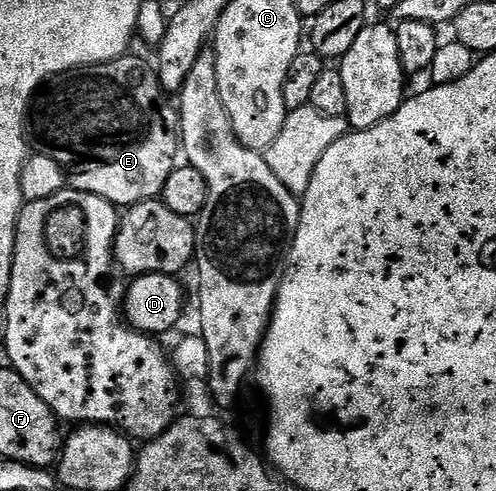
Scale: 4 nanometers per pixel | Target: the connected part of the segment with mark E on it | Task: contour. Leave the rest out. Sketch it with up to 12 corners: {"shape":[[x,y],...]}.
{"shape":[[133,55],[50,78],[33,152],[119,207],[161,198],[178,110]]}

